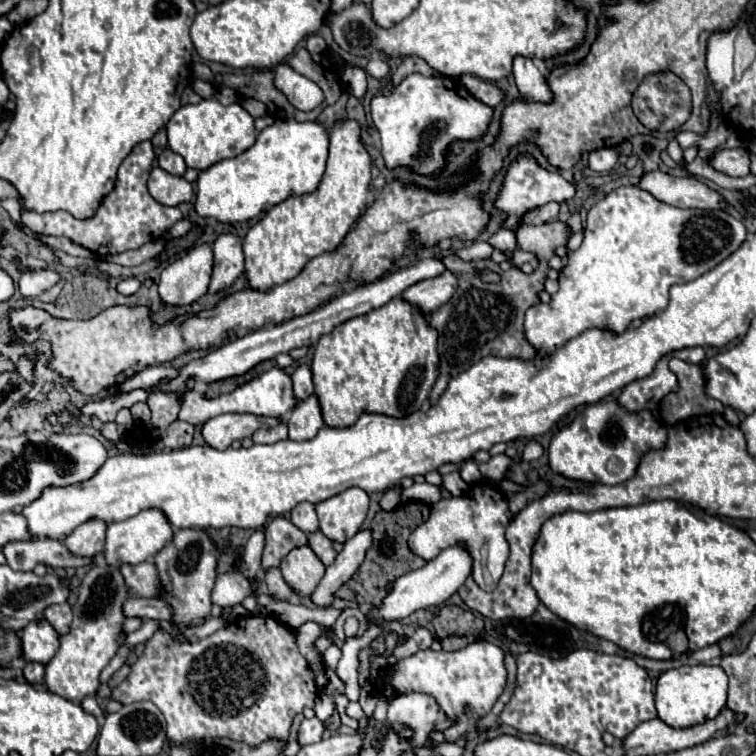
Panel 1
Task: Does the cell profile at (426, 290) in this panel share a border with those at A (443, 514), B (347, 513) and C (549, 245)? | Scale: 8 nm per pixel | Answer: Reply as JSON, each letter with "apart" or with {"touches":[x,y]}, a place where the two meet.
{"A":"apart","B":"apart","C":{"touches":[452,294]}}

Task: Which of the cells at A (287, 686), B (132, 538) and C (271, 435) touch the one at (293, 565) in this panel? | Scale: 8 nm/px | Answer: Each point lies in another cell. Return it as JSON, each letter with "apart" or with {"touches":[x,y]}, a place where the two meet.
{"A":"apart","B":"apart","C":"apart"}

